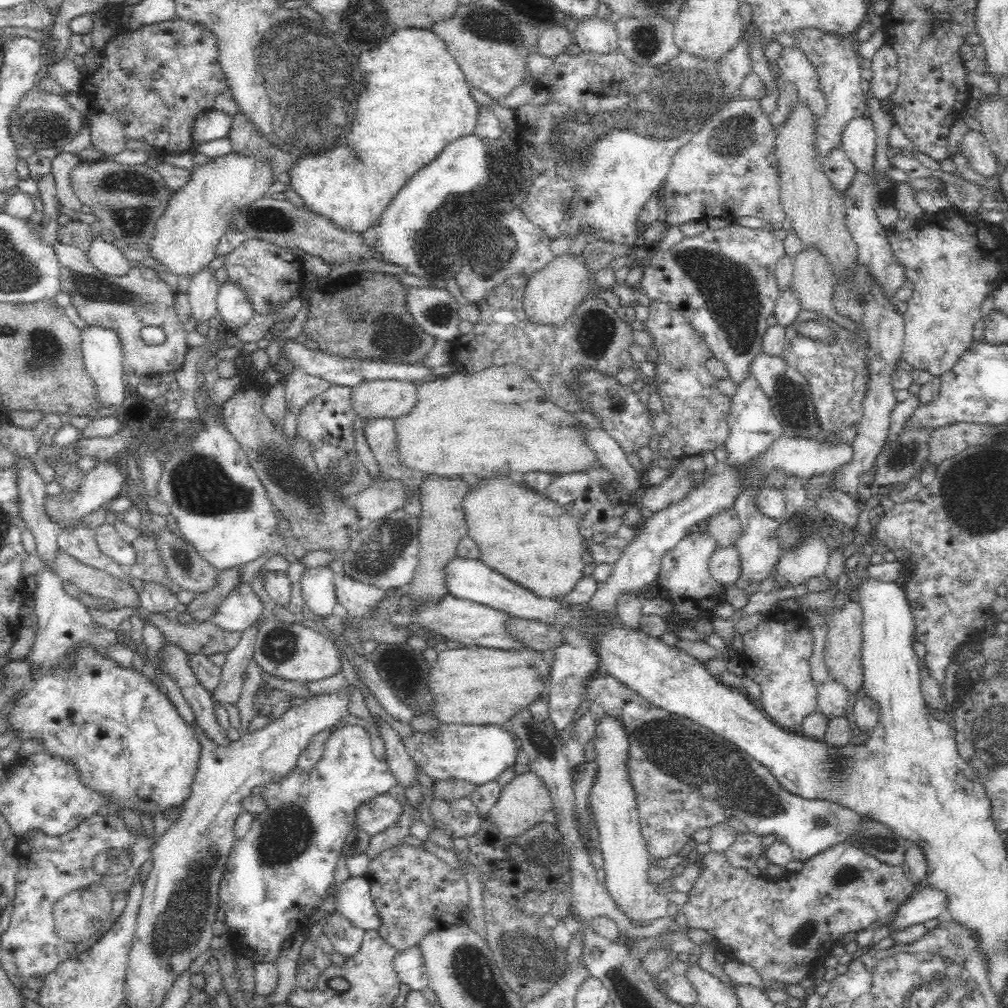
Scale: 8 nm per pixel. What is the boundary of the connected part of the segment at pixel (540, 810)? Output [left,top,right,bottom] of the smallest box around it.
[484,770,550,839]

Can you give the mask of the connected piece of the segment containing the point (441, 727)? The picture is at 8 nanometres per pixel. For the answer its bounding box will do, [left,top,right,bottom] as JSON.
[399,722,519,785]

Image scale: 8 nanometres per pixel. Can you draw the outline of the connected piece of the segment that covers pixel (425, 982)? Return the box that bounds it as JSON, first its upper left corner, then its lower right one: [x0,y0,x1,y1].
[393,946,429,991]

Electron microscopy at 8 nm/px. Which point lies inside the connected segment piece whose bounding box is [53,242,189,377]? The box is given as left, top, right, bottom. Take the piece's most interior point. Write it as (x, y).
(124, 305)

